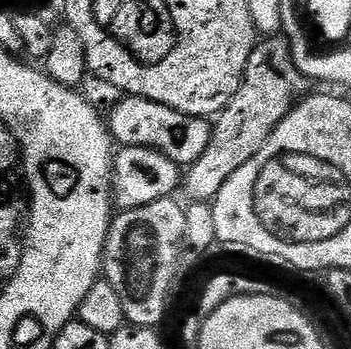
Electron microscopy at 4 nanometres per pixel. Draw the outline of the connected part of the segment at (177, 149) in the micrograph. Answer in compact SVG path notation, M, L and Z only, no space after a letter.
M129 96L107 110L106 124L117 146L150 147L181 167L192 165L202 157L206 143L210 143L213 127L213 122L207 117L186 115L145 97Z

